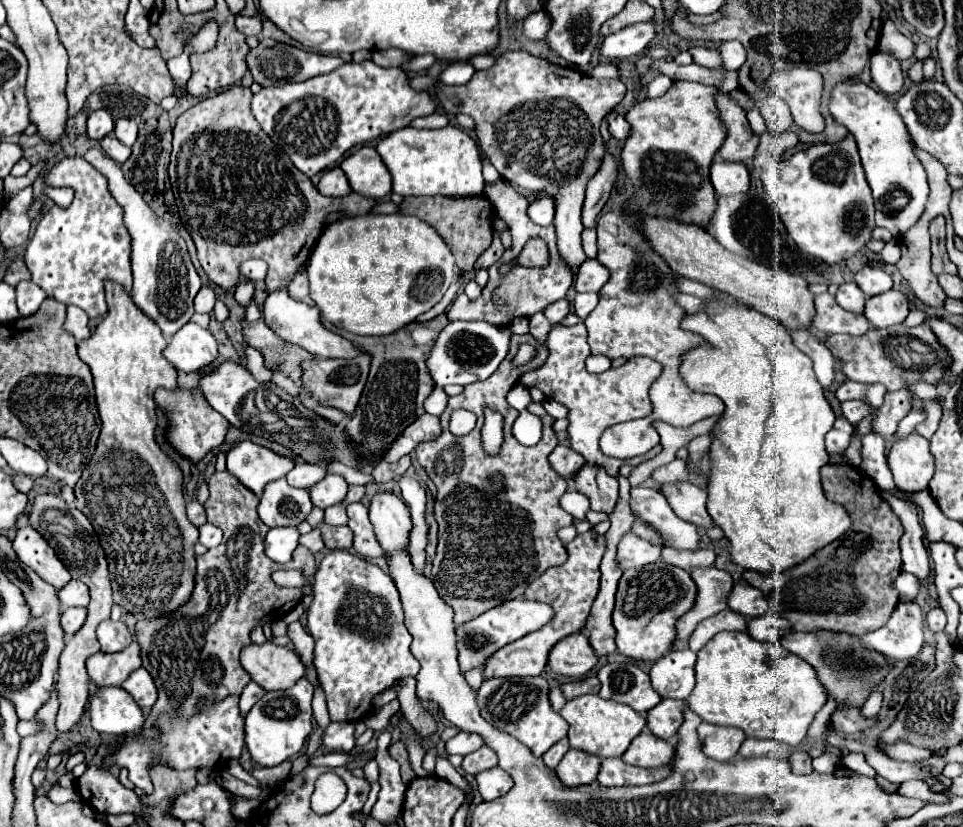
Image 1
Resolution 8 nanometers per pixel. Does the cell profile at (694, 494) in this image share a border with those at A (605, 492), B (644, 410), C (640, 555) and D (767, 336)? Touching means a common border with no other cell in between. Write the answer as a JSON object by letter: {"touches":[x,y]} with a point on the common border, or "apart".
{"A":"apart","B":"apart","C":"apart","D":{"touches":[706,505]}}

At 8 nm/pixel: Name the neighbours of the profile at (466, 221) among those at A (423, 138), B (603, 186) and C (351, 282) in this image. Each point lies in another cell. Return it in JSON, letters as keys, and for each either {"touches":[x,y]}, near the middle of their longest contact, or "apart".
{"A":{"touches":[443,195]},"B":"apart","C":{"touches":[438,235]}}

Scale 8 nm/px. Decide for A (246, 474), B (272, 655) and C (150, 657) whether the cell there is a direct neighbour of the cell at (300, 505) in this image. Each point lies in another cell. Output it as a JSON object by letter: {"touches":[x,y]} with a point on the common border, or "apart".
{"A":{"touches":[270,482]},"B":"apart","C":{"touches":[258,514]}}

